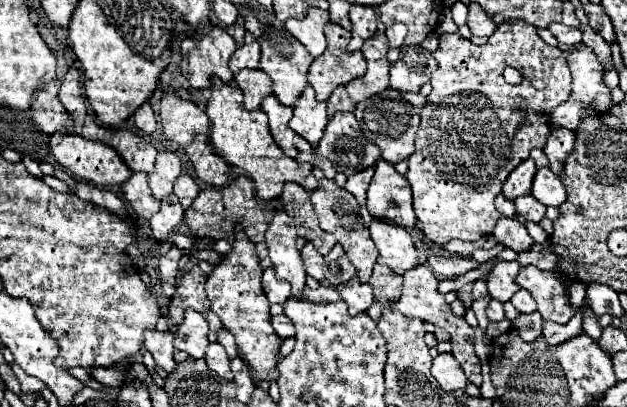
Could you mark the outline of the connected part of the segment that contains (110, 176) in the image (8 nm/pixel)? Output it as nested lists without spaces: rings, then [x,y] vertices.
[[[57,132],[51,136],[49,144],[51,144],[51,152],[53,152],[55,160],[63,168],[67,168],[71,172],[71,176],[81,178],[85,182],[93,182],[97,186],[117,186],[117,184],[123,184],[131,176],[131,170],[125,166],[125,162],[119,158],[119,154],[115,154],[115,150],[107,148],[101,142],[85,140],[83,136],[77,136],[77,134]]]

